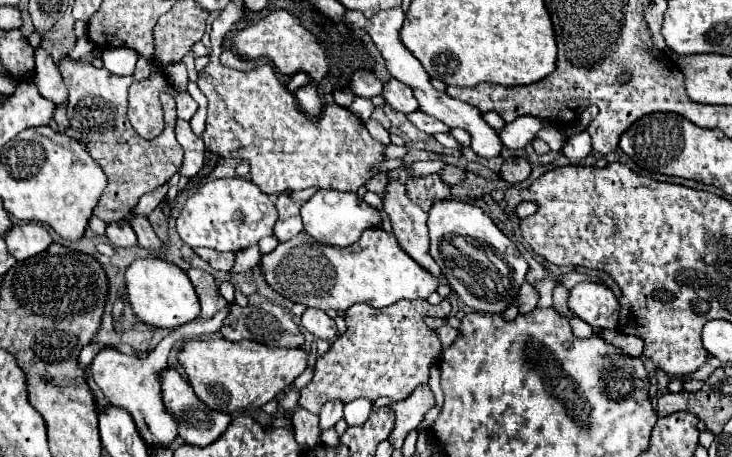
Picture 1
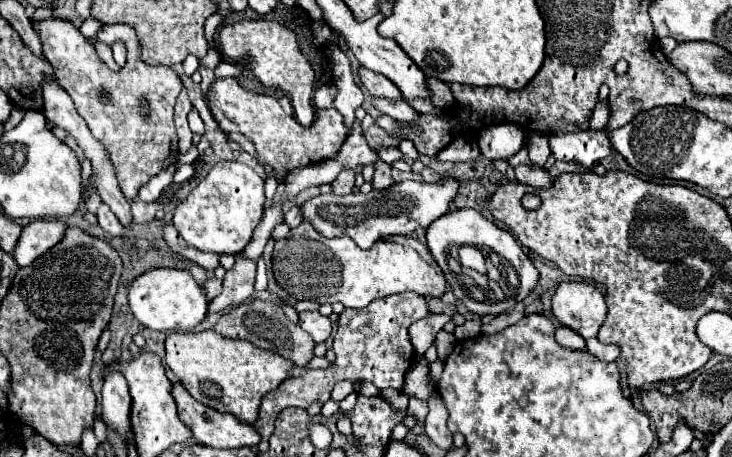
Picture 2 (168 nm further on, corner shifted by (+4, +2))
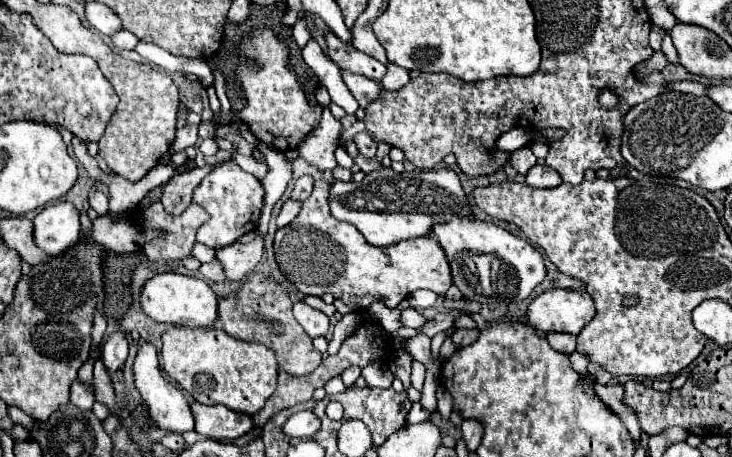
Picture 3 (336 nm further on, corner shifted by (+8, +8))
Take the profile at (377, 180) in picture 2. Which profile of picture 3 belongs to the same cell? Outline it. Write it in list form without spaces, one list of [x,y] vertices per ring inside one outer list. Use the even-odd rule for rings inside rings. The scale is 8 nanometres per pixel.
[[[365,132],[365,134],[355,134],[353,142],[357,144],[359,154],[363,154],[365,158],[373,158],[373,156],[375,156],[375,152],[377,152],[377,144],[375,144],[375,140],[373,140],[367,132]]]

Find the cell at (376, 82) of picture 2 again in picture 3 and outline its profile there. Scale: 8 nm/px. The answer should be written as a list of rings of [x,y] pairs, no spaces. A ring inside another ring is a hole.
[[[325,32],[325,44],[329,58],[343,70],[363,74],[375,82],[379,82],[387,72],[387,68],[381,62],[355,50],[351,44],[343,44],[337,36],[333,36],[333,32]]]

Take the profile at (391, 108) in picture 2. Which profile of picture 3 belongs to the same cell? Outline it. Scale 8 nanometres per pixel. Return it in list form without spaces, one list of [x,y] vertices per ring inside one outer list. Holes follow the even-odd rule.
[[[341,70],[341,76],[343,76],[343,82],[347,84],[349,92],[355,96],[355,100],[359,102],[361,108],[365,108],[369,102],[377,100],[379,98],[379,92],[381,92],[381,84],[361,76],[361,74],[353,74],[353,72],[345,72]]]

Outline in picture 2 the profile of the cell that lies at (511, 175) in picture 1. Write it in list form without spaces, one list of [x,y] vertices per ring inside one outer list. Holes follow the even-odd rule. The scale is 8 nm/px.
[[[517,166],[515,168],[515,178],[521,184],[535,186],[535,188],[549,188],[551,182],[553,182],[553,176],[547,170],[537,168],[537,166]]]

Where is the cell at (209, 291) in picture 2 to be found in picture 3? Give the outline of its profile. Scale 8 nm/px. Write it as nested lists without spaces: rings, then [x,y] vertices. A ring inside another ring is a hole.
[[[213,260],[213,262],[209,262],[209,264],[201,264],[199,272],[201,272],[205,278],[213,280],[213,282],[223,282],[223,280],[225,280],[225,272],[223,272],[219,260]]]

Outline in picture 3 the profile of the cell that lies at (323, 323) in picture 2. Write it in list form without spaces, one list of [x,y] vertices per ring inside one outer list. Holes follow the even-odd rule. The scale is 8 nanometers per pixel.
[[[295,302],[293,304],[293,316],[311,338],[325,336],[327,330],[329,330],[329,318],[323,312],[307,306],[305,302]]]

